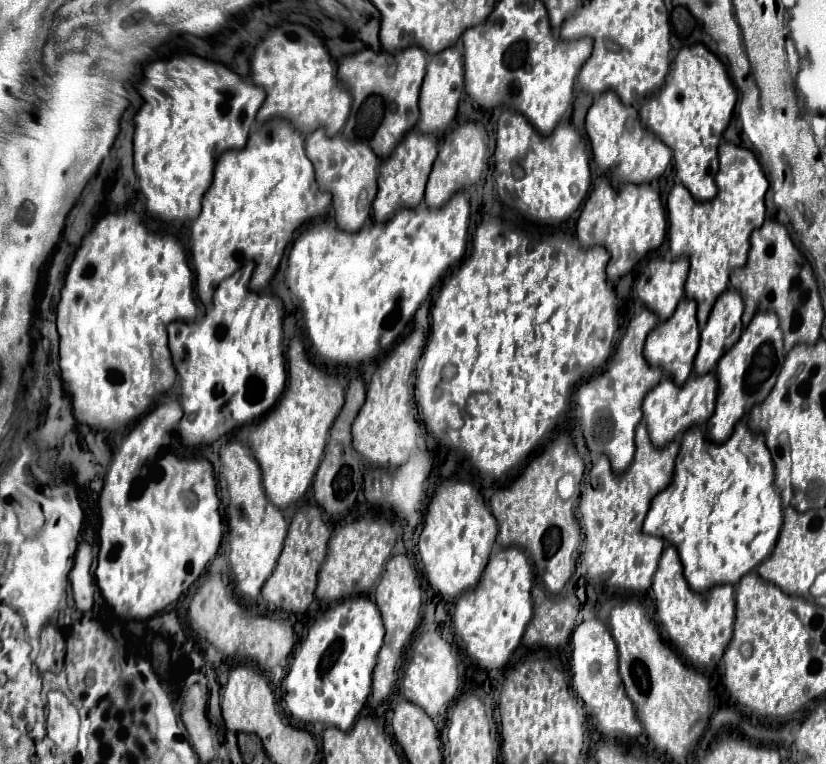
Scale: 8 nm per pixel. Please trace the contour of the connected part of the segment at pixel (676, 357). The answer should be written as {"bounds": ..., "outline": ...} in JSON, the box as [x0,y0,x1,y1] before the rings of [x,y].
{"bounds":[644,298,700,384],"outline":[[[682,298],[676,306],[676,312],[666,322],[656,326],[646,338],[644,356],[652,366],[664,368],[674,378],[676,384],[684,384],[684,380],[692,372],[692,362],[698,352],[698,340],[700,340],[700,328],[696,320],[696,304],[690,298]]]}

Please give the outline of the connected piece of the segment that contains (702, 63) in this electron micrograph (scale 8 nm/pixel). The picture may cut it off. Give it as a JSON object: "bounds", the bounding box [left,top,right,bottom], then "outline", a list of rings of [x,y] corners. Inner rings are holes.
{"bounds":[640,44,736,200],"outline":[[[694,44],[678,50],[666,84],[658,92],[650,94],[640,106],[642,124],[660,136],[660,140],[672,150],[676,176],[696,200],[714,198],[718,142],[730,122],[736,98],[726,66],[702,44]]]}

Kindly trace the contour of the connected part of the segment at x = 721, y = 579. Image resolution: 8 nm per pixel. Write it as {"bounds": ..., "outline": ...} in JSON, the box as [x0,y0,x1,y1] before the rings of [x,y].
{"bounds":[642,422,782,592],"outline":[[[738,422],[732,436],[722,444],[710,442],[698,426],[684,432],[674,478],[666,490],[654,496],[642,530],[676,546],[686,582],[694,592],[704,592],[714,584],[736,584],[746,572],[766,560],[778,540],[780,528],[782,502],[774,486],[774,464],[770,452],[760,432],[750,430],[746,422]]]}

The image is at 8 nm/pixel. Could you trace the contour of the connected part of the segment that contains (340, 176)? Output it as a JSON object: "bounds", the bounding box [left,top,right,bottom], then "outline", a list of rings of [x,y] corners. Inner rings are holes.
{"bounds":[306,128,380,232],"outline":[[[324,128],[306,136],[306,156],[312,160],[316,170],[316,182],[322,190],[332,194],[334,218],[340,228],[346,232],[356,232],[370,218],[372,200],[376,196],[376,178],[380,158],[368,144],[352,142],[342,134],[326,136]]]}

